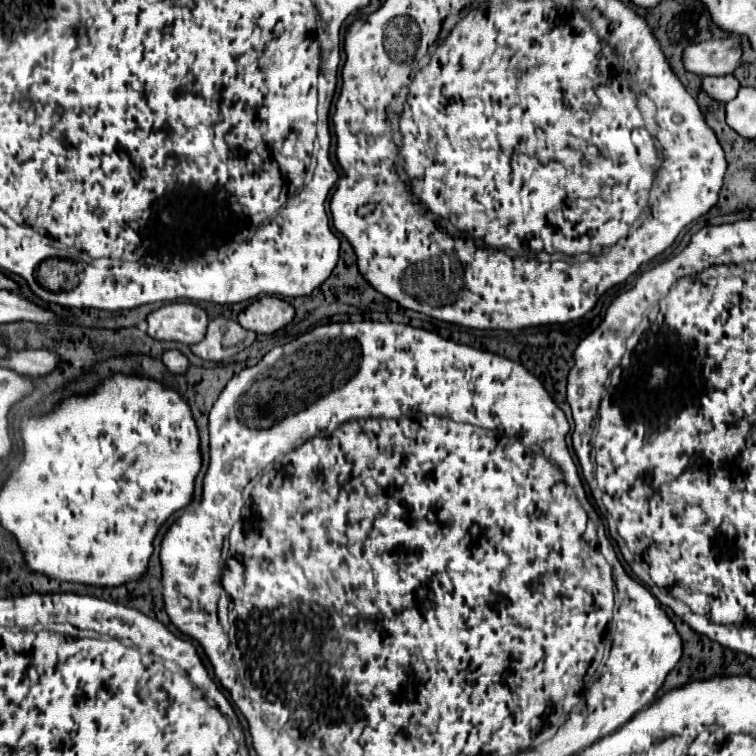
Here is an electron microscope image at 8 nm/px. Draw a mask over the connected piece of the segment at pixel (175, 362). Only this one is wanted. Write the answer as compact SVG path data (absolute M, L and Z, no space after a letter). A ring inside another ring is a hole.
M166 350L162 354L162 362L172 374L184 374L188 368L188 358L180 350Z

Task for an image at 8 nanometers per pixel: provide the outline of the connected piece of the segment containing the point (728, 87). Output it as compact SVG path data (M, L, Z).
M704 76L702 78L702 90L716 102L730 102L738 94L738 80L728 76Z

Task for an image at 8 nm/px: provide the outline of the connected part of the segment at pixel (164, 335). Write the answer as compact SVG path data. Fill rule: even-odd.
M174 302L148 314L148 336L156 340L172 340L182 344L196 344L202 340L208 326L208 314L190 302Z

